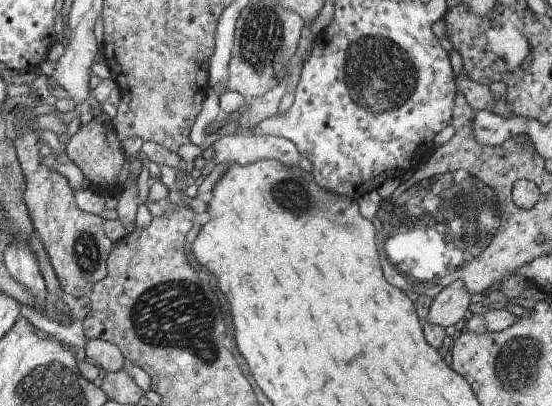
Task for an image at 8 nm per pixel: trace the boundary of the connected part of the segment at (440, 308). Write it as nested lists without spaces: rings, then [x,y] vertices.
[[[455,280],[443,287],[431,304],[426,322],[447,327],[455,325],[465,316],[472,295],[467,292],[463,282]]]

